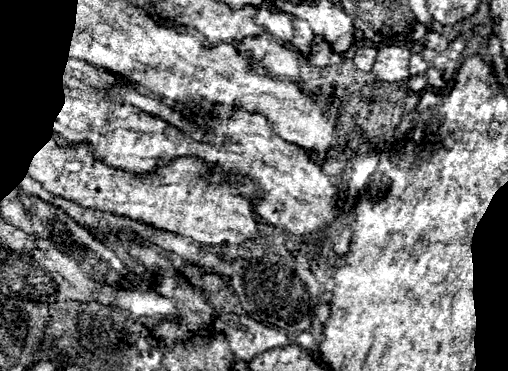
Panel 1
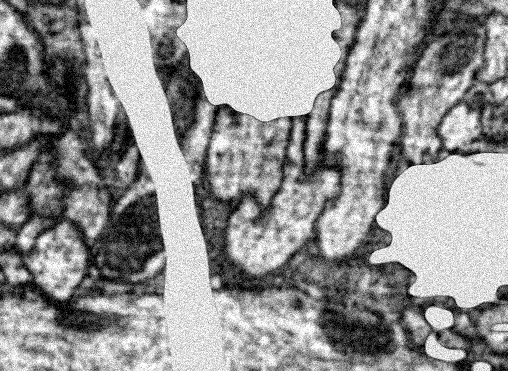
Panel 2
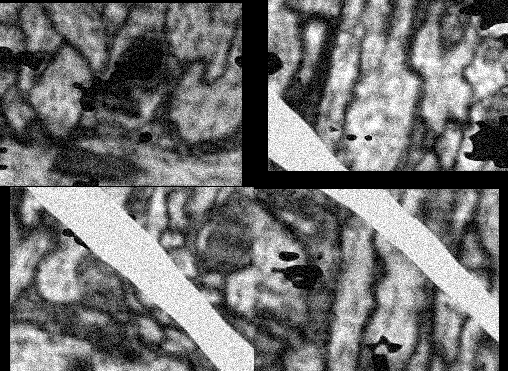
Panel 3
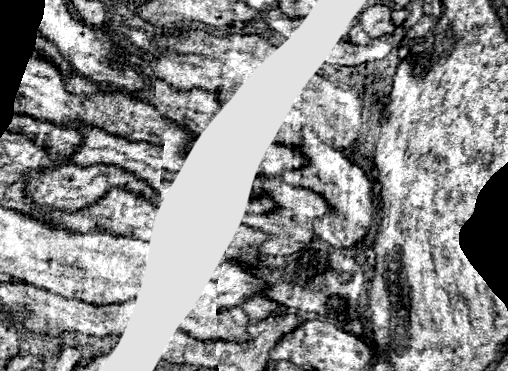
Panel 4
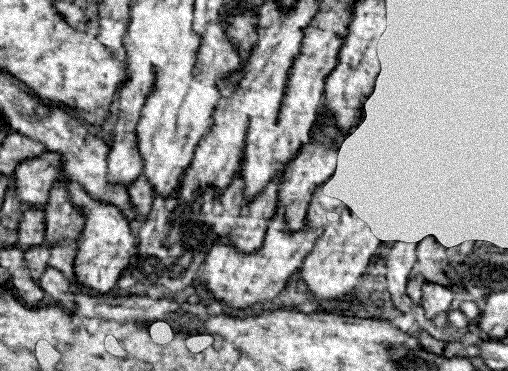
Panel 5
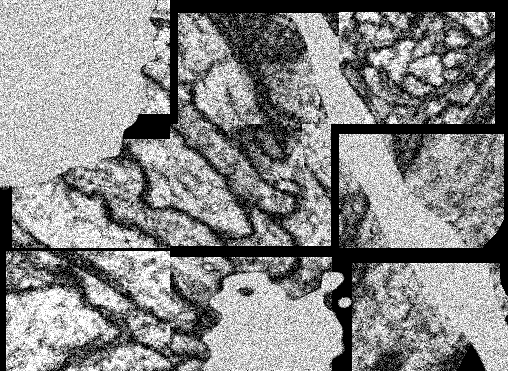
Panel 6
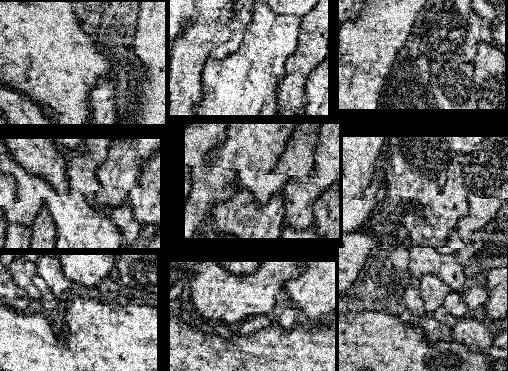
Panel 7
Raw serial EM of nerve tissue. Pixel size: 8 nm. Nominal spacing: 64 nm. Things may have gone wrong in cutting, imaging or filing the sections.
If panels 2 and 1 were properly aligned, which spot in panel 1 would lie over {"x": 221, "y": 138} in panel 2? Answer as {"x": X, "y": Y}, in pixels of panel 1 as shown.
{"x": 203, "y": 229}

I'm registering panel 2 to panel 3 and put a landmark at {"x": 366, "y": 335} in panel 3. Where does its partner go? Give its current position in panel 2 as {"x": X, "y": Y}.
{"x": 119, "y": 121}

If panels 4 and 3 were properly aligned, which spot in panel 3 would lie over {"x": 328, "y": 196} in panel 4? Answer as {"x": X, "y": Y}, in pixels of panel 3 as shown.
{"x": 215, "y": 92}

